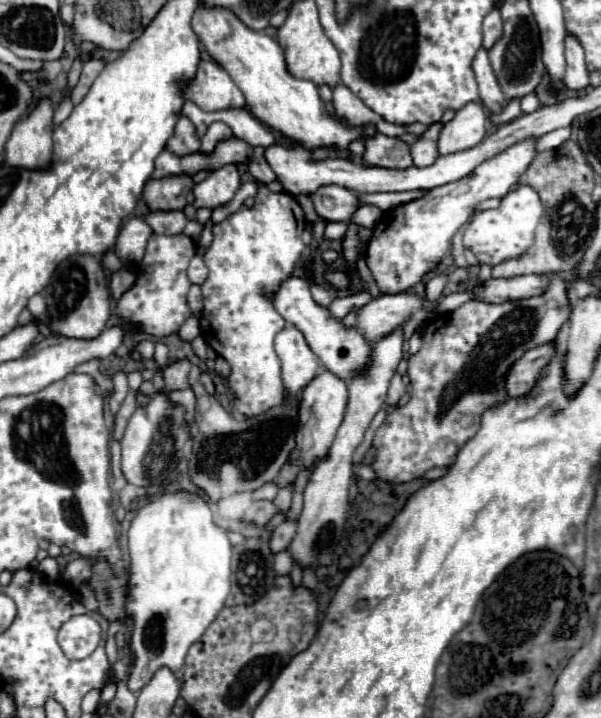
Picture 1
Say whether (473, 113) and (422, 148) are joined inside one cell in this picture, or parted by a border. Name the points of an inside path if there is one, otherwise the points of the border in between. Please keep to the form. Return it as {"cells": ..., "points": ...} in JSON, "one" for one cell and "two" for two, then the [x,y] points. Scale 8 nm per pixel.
{"cells":"two","points":[[441,155],[438,150],[438,140],[440,137],[440,132],[444,129],[445,125]]}

